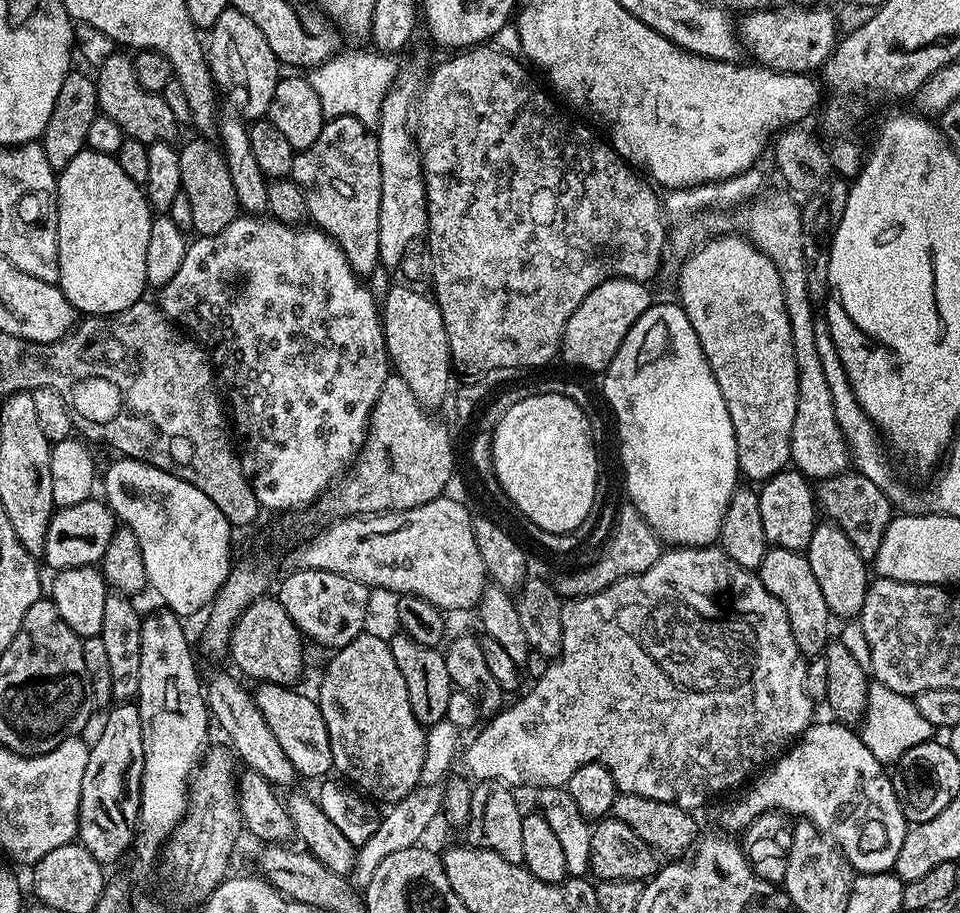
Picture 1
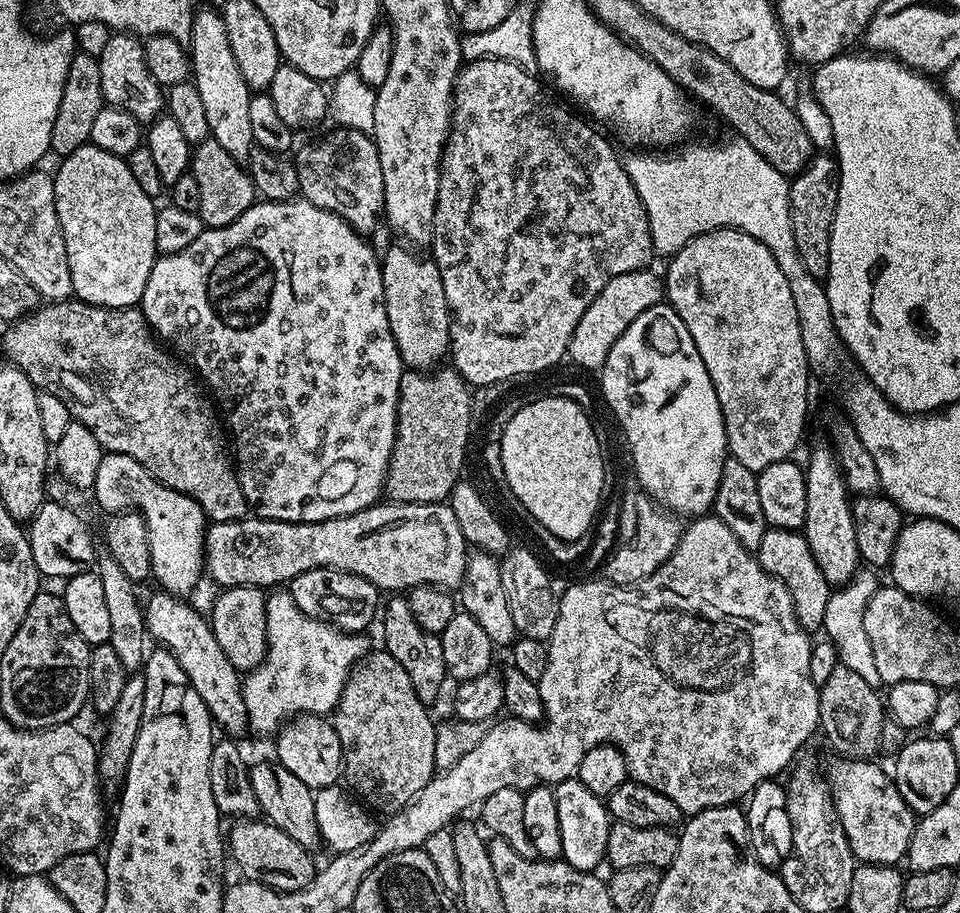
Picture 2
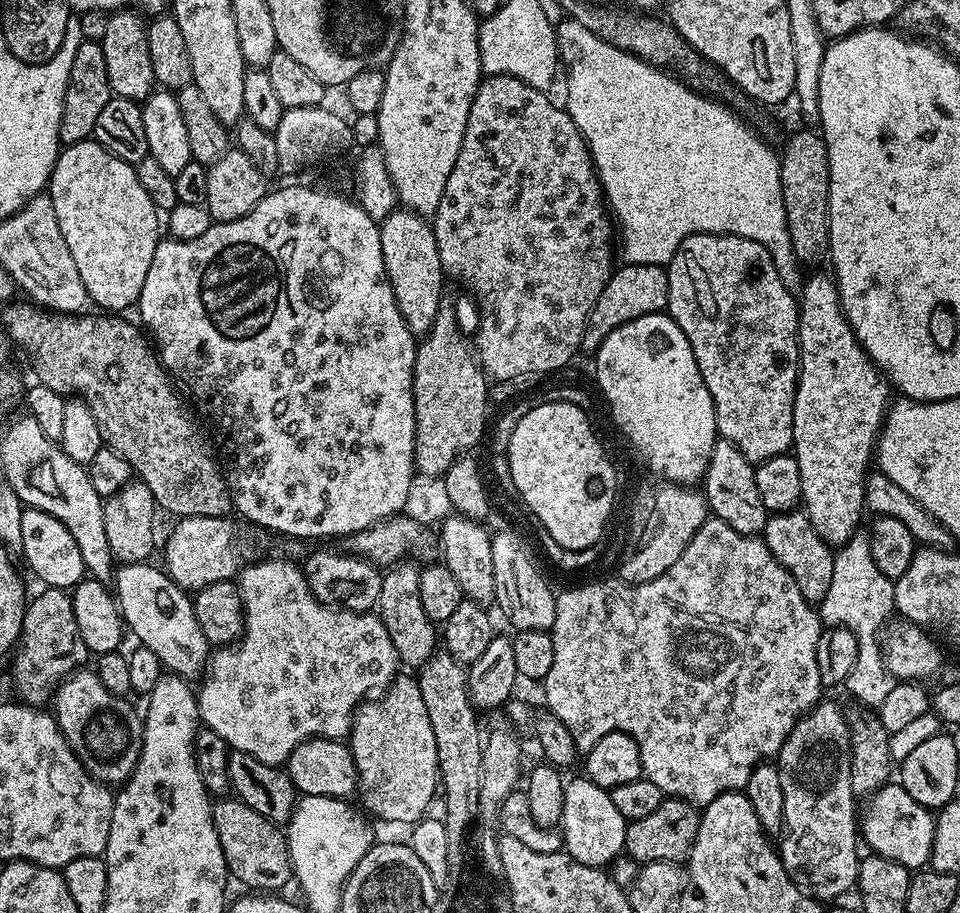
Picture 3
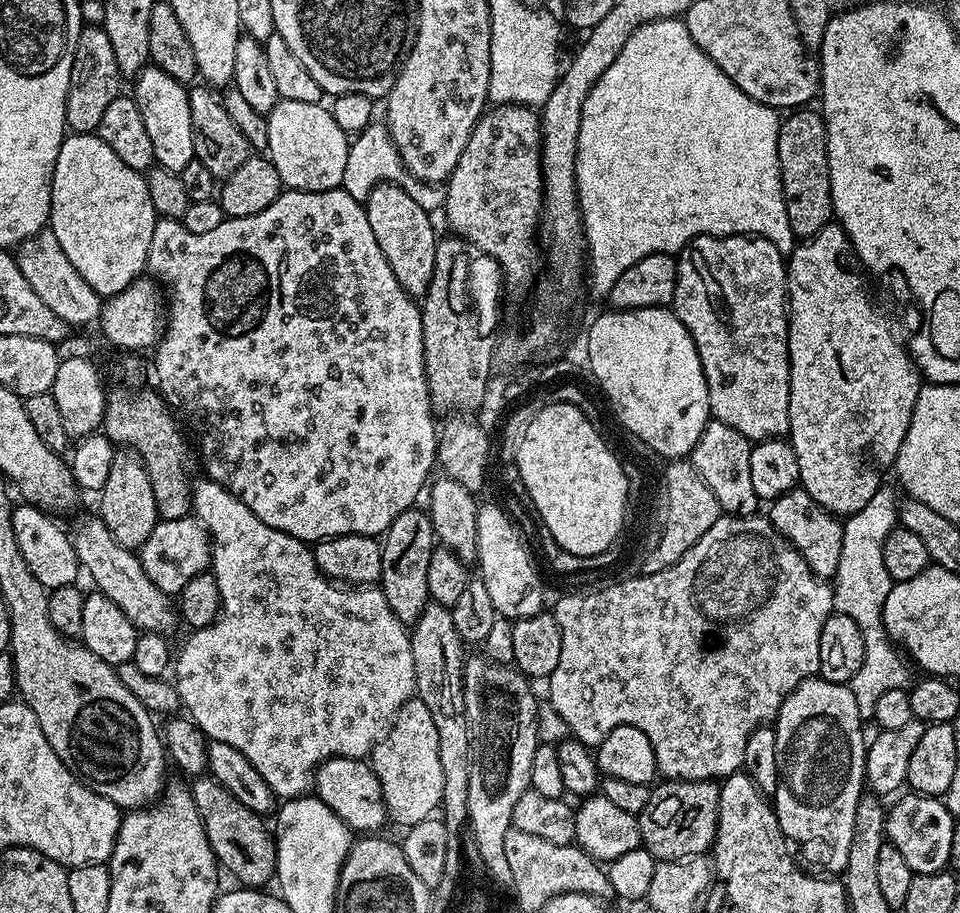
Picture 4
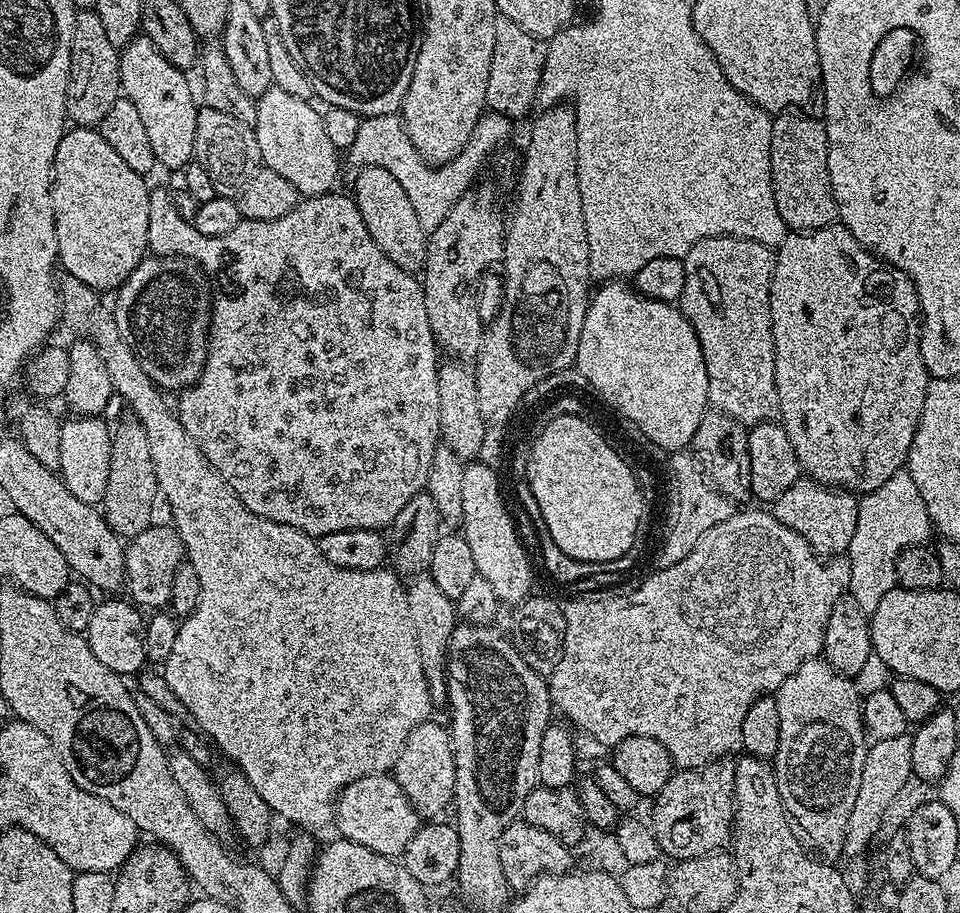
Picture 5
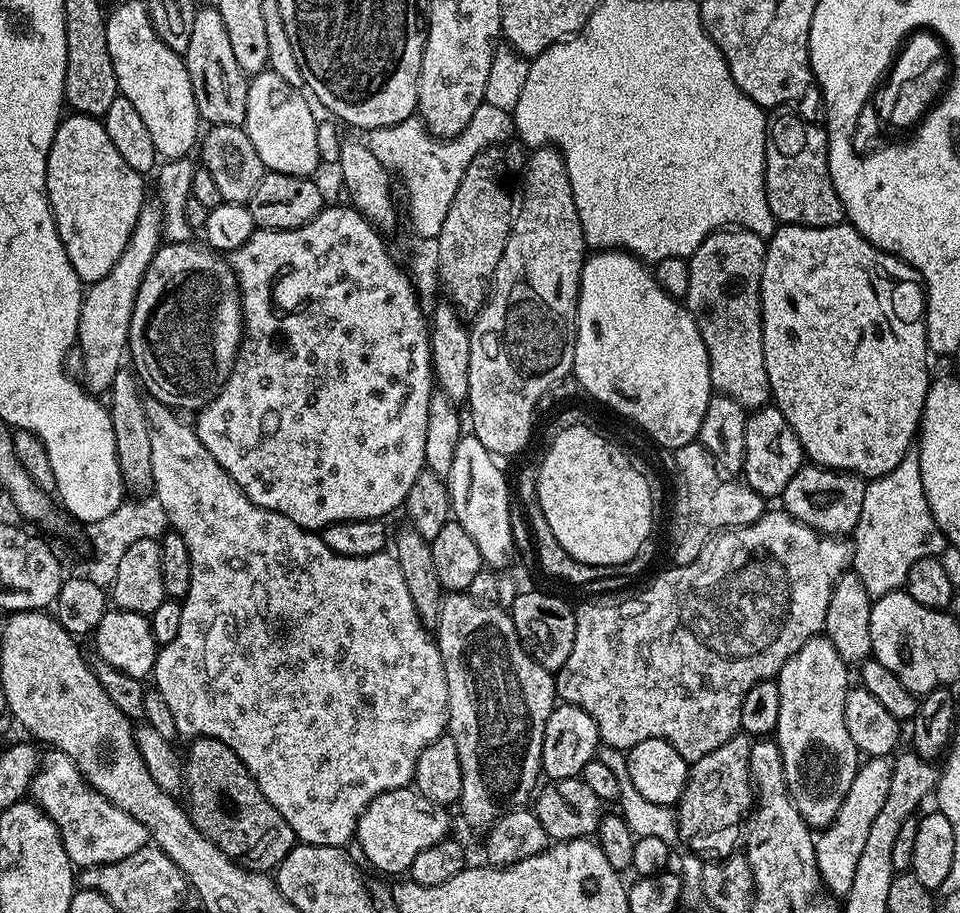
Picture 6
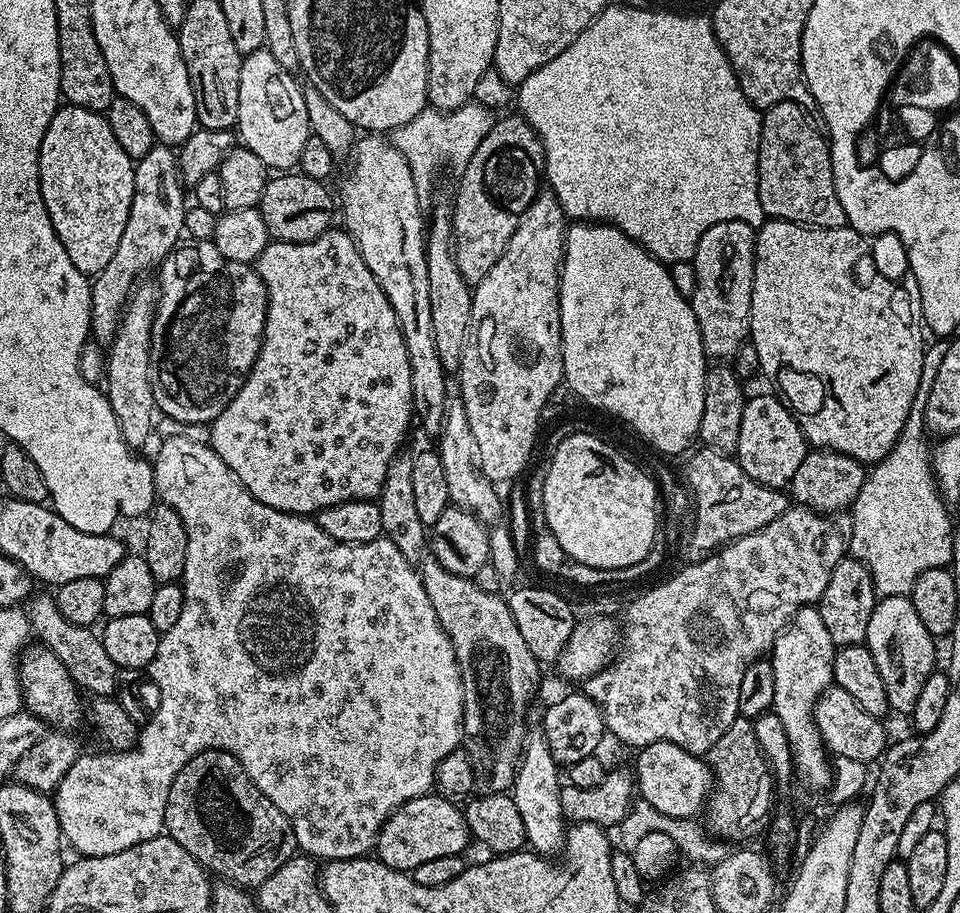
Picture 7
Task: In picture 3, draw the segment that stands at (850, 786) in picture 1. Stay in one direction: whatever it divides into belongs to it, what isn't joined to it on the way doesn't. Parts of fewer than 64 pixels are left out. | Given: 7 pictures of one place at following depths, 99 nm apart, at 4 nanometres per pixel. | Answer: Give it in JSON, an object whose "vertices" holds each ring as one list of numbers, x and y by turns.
{"vertices":[[888,782,885,786,877,789,871,795,867,797,866,803,862,808,862,819,859,821,858,828,862,833,862,840,869,844,871,851,877,856,885,856,891,860,897,860,900,864,905,864,909,870,920,870,925,867,931,861,932,858,932,843,934,842,934,830,936,829,936,817,929,809,923,808,918,802,914,802,914,798,910,798,910,794,906,794,906,790,898,782]]}

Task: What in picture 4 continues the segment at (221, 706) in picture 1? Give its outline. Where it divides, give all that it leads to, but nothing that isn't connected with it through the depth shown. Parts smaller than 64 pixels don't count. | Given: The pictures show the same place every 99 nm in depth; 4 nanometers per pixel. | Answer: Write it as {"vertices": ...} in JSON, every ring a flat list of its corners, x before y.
{"vertices":[[92,514,85,520,78,521,76,529,71,529,70,535,76,557,80,559,81,569,85,573,89,572,93,582,96,583,93,584,95,591,106,594,106,598,110,598,110,602,117,604,122,609,122,614,126,614,126,618,130,618,130,622,140,632,171,633,171,628,178,624,178,608,173,597,158,590,158,586,154,586,154,582,150,582,150,578,146,578,146,570,142,570,139,555,133,549,117,544,114,534,110,534,110,530,104,525,104,521,100,519,99,515]]}

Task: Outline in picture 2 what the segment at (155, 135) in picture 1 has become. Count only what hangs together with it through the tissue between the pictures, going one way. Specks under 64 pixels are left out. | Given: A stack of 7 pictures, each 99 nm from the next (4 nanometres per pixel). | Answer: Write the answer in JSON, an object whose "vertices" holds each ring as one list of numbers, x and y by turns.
{"vertices":[[113,31,98,59,105,105,126,110,126,114,132,114,141,122,151,122,165,111,166,92,158,82,154,82,154,78,150,78,150,70,146,70,146,54,141,37,133,36,130,32]]}

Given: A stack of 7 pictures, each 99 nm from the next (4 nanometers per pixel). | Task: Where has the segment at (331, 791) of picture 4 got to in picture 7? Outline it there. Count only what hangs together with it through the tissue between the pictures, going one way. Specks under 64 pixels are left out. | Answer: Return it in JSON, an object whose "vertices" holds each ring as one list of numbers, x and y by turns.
{"vertices":[[443,794,419,796,406,802,392,813,380,827,376,839,375,855,386,866,399,872,411,873,412,869,436,858,460,856,470,841,465,813,455,808,453,801]]}

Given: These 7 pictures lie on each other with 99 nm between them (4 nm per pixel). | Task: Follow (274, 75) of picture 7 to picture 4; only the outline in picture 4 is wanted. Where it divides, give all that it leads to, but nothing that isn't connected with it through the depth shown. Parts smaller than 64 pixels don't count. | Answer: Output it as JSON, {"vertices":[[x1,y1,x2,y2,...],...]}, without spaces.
{"vertices":[[280,100,274,106,274,110,269,112,268,118,268,147,266,155,272,161,274,170,278,170,281,185,285,189,295,190,298,192,325,192,331,188,339,188,342,182,342,173,346,171,346,154,348,153,348,145,350,143,349,133,342,130,342,126,338,126,338,122,334,122,331,111,323,103,311,104,310,102,290,102,289,100]]}

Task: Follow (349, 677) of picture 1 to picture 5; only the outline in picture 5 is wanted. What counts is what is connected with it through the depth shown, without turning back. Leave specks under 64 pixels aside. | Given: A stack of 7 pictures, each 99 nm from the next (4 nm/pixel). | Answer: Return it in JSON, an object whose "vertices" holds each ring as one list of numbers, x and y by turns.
{"vertices":[[429,718,406,738,406,742,400,751,400,757,396,759,394,775,398,786,402,786,402,794,414,805,417,812,424,818,439,817,444,807,453,803,456,794,456,767,454,766,454,754,452,753,452,737,449,729,440,724,435,724,435,719]]}

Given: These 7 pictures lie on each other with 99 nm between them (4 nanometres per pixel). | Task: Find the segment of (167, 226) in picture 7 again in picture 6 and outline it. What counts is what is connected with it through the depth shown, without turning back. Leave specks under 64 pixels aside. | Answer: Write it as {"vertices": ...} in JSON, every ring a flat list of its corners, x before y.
{"vertices":[[146,202,138,214,138,222,134,222,134,230,130,234,130,242,126,242,126,250,122,250,122,258,114,262,114,270,110,270,106,278,94,282,85,291,84,301,80,307,76,344,80,346,85,359,83,387,93,394,107,393,114,382,114,374,121,371,123,364,120,363,123,360,125,363,128,350,128,327,130,314,134,310,134,298,161,243,160,205,156,202]]}

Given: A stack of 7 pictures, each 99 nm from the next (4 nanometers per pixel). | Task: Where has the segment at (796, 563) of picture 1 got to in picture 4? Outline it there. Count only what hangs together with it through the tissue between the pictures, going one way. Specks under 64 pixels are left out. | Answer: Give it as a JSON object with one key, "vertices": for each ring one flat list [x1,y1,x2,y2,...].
{"vertices":[[799,486,791,488,786,494,782,494,777,500,771,501,769,512,766,518,802,554,806,566,815,576,821,580,831,581,838,570,838,558,842,555,842,534,844,533,843,523,831,512,826,511,806,490]]}

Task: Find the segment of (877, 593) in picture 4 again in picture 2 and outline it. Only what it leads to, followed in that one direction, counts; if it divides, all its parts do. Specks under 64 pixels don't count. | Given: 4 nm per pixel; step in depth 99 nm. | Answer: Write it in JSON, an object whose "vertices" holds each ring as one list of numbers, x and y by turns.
{"vertices":[[861,570,851,582,841,584,829,595,826,602,826,618,824,619,823,635,833,644,840,655,840,663,868,682,870,686,881,687,878,665,874,662,874,649,870,646,870,637,866,634,866,606,870,598,874,598,878,587,877,573,872,570]]}

